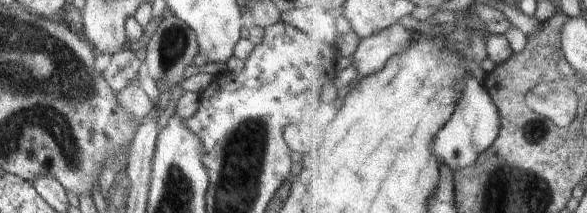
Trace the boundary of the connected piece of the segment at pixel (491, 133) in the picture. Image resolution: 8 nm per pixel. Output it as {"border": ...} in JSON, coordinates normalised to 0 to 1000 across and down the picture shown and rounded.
{"border":[[[802,352],[796,371],[796,413],[790,418],[789,460],[784,465],[773,549],[763,587],[743,638],[738,704],[753,737],[761,784],[777,817],[804,784],[818,732],[835,700],[857,601],[852,507],[835,446],[835,432]]]}

